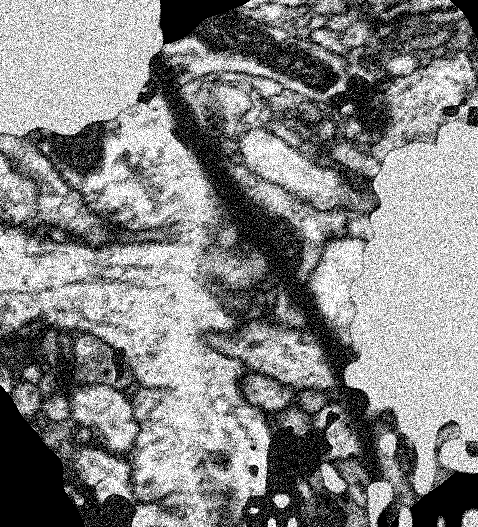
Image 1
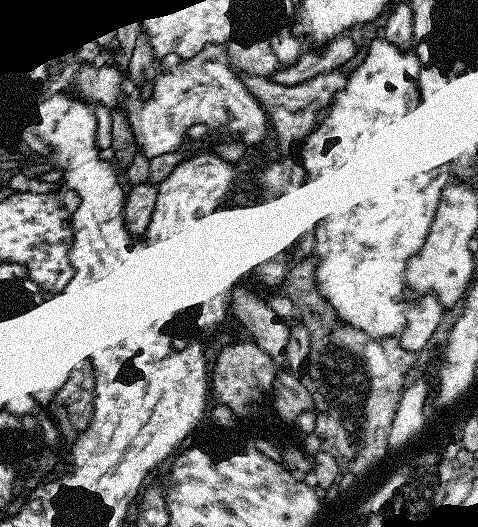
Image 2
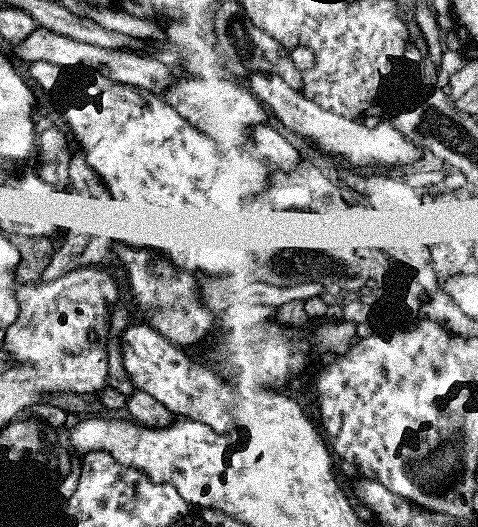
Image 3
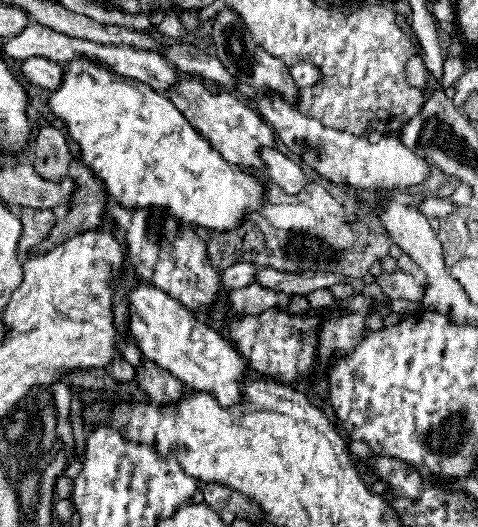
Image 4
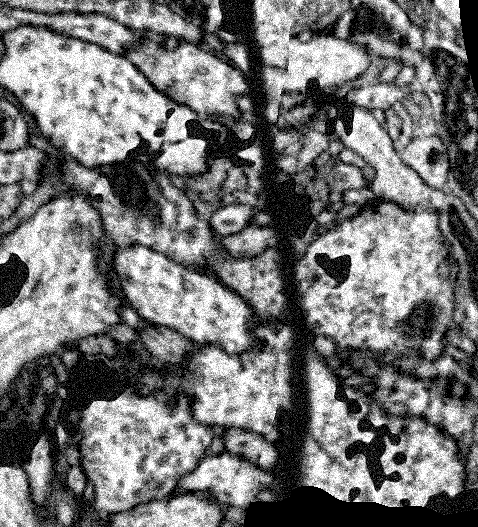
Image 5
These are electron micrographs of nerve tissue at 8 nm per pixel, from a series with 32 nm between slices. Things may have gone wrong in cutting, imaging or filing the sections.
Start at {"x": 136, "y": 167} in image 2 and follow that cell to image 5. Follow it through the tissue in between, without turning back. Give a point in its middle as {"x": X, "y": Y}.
{"x": 122, "y": 334}

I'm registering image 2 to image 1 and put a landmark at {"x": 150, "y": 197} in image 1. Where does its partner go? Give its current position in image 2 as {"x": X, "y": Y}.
{"x": 215, "y": 475}

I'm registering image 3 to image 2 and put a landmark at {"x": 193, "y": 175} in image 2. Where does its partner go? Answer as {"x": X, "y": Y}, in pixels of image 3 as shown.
{"x": 137, "y": 355}

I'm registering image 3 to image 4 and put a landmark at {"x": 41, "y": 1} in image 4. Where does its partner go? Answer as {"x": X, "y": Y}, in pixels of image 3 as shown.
{"x": 45, "y": 6}

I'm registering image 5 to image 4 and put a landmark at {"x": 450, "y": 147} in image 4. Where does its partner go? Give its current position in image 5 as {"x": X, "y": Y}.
{"x": 384, "y": 34}

